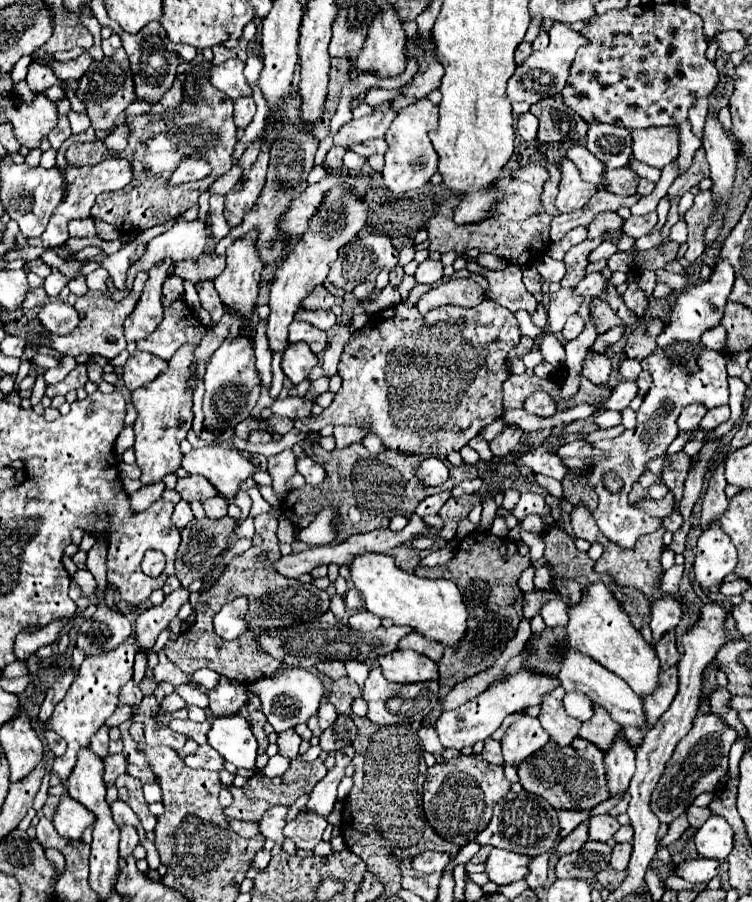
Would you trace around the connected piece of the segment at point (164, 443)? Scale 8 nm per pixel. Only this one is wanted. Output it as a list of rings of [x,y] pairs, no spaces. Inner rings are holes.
[[[193,346],[179,348],[175,356],[169,360],[169,368],[161,376],[157,376],[157,380],[133,392],[133,406],[137,410],[137,420],[133,424],[135,430],[133,448],[137,456],[137,466],[141,468],[139,480],[143,486],[161,482],[165,474],[171,474],[181,466],[179,442],[187,438],[187,432],[191,430],[193,422],[193,412],[191,412],[193,402],[185,384],[189,378],[191,362],[193,362]]]

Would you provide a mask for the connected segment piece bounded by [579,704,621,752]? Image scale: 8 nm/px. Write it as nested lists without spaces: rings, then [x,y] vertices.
[[[595,704],[593,716],[587,722],[583,722],[579,736],[593,742],[597,748],[607,752],[619,730],[621,730],[621,726],[609,716],[609,712],[605,712],[605,708]]]

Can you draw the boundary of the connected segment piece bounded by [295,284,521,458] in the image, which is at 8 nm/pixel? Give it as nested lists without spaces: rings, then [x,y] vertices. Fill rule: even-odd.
[[[417,284],[407,302],[373,314],[369,322],[349,338],[339,362],[343,386],[333,404],[317,418],[309,416],[295,420],[297,428],[305,432],[319,432],[327,424],[357,426],[377,434],[387,450],[419,454],[423,458],[443,458],[451,452],[459,452],[485,426],[503,416],[501,384],[509,376],[507,354],[521,338],[515,316],[489,298],[475,308],[441,306],[431,310],[427,316],[421,316],[417,312],[417,300],[423,292],[425,286]]]

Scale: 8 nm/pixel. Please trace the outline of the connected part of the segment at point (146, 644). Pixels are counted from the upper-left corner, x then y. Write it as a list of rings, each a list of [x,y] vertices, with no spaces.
[[[181,586],[179,590],[167,594],[161,606],[151,606],[145,612],[141,612],[141,616],[137,618],[135,634],[133,634],[133,638],[139,644],[139,648],[151,650],[151,646],[155,644],[159,632],[177,616],[179,608],[187,600],[189,600],[189,590]]]

